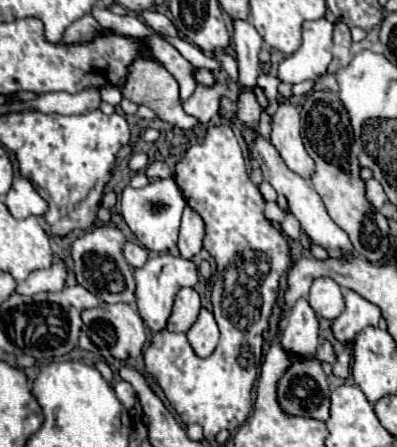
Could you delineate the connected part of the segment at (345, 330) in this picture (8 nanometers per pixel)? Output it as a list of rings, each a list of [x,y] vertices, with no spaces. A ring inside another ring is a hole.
[[[347,291],[345,293],[345,311],[337,319],[331,321],[331,331],[337,341],[347,343],[347,341],[353,341],[355,335],[361,329],[365,329],[367,325],[377,325],[379,317],[381,317],[381,313],[373,303],[365,301],[355,291]]]

